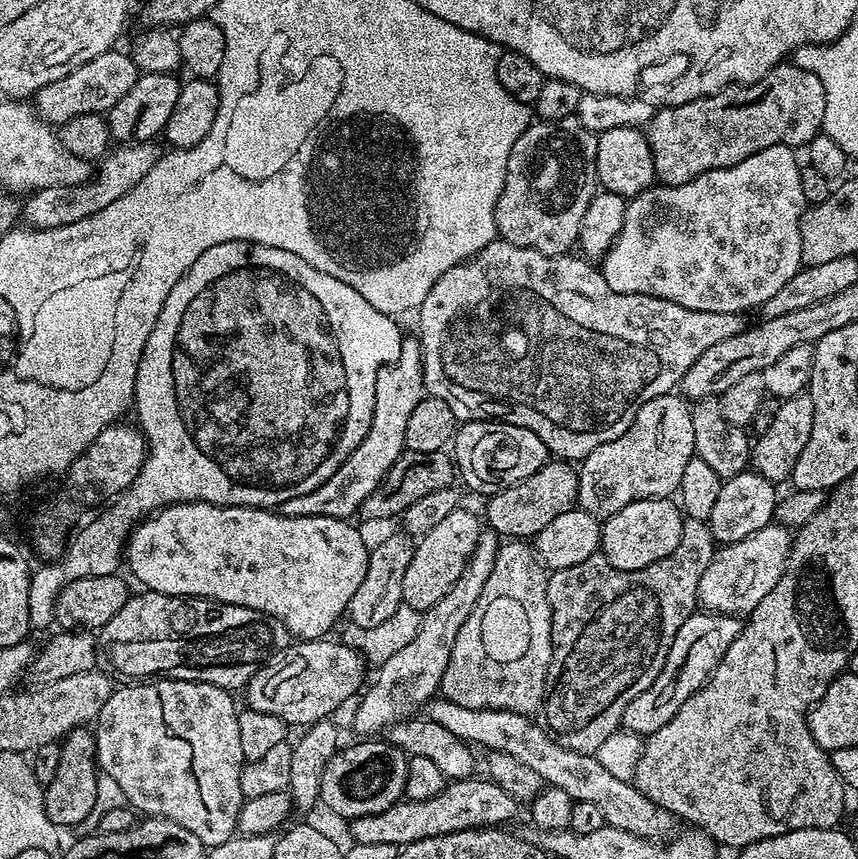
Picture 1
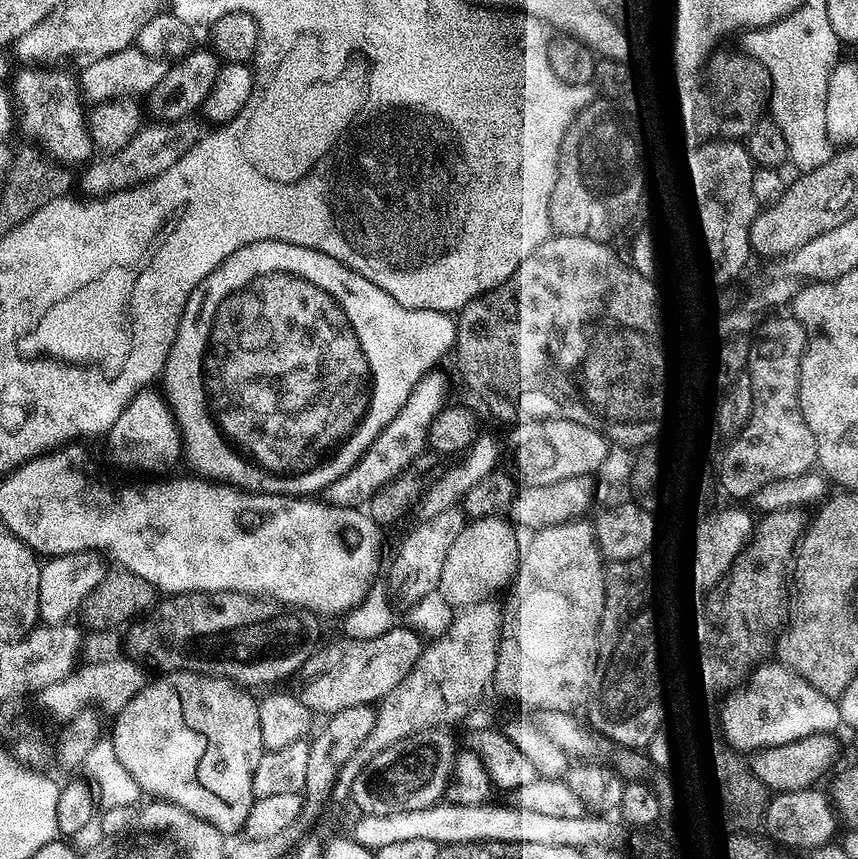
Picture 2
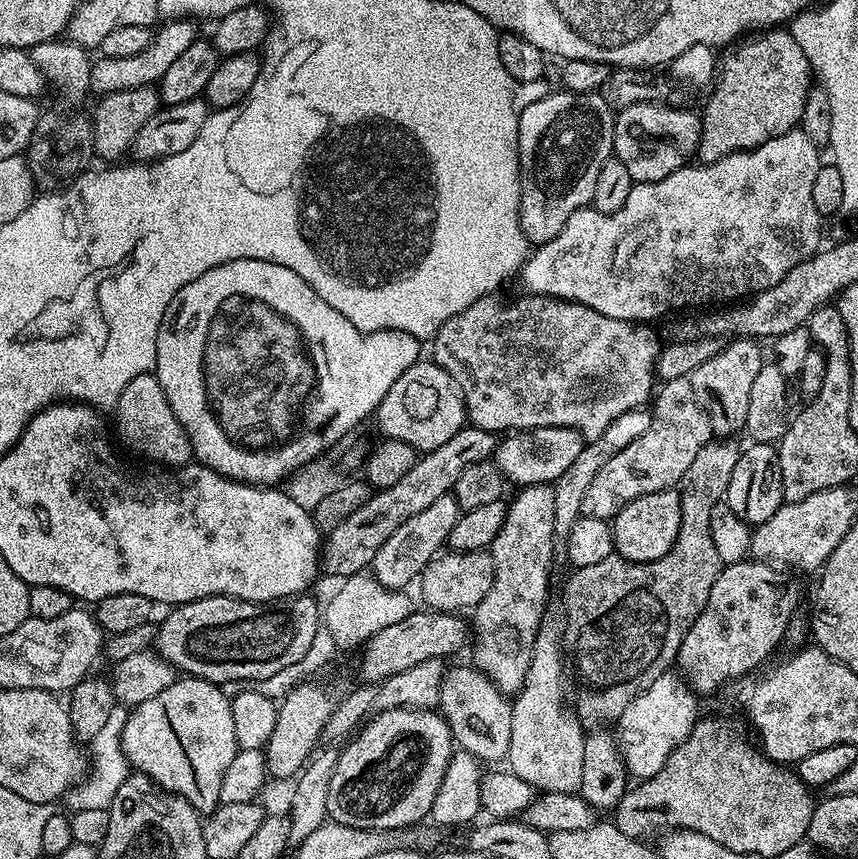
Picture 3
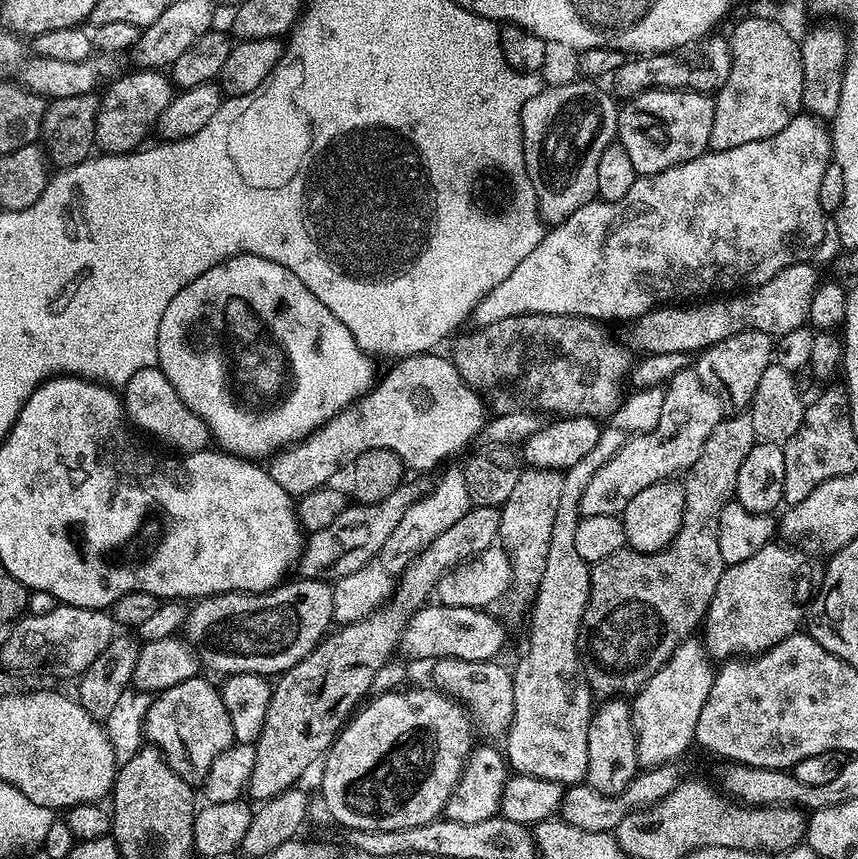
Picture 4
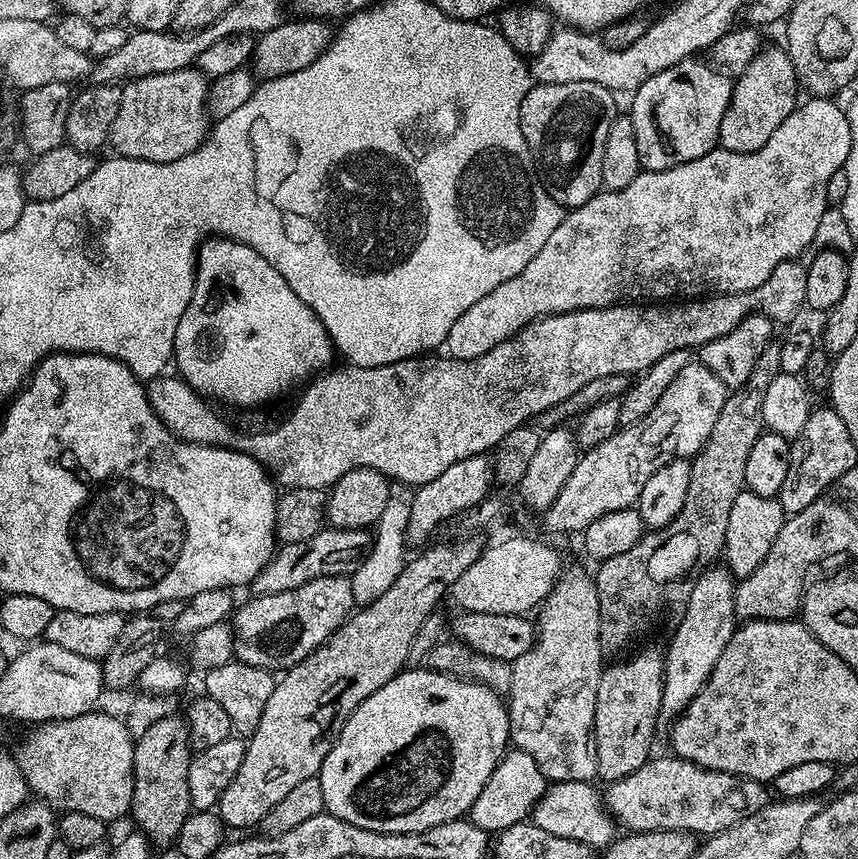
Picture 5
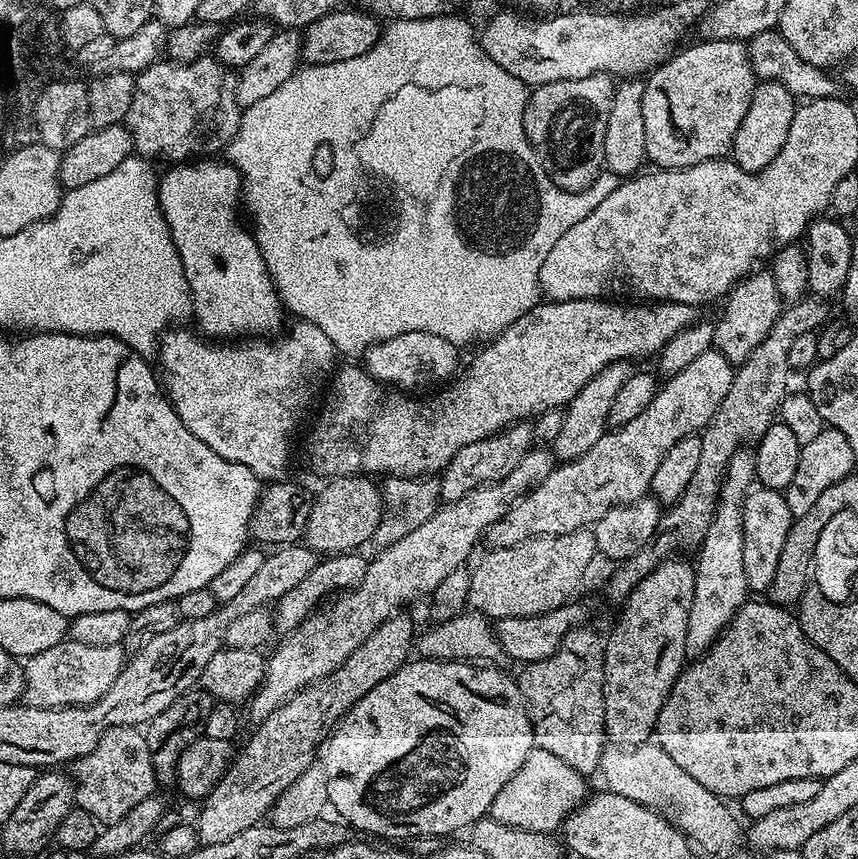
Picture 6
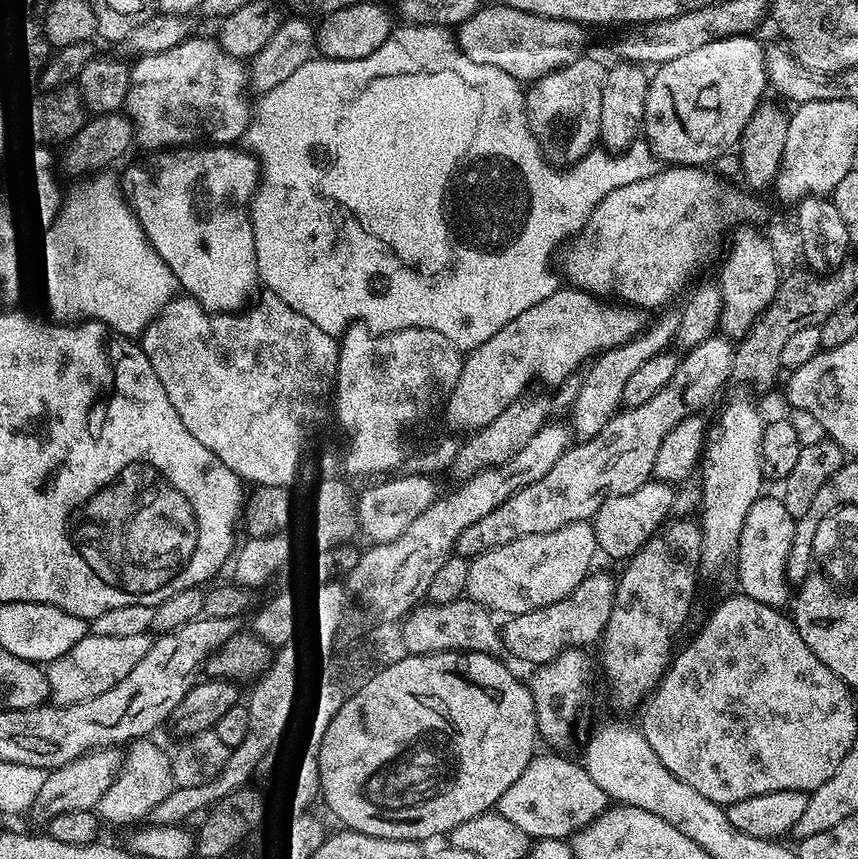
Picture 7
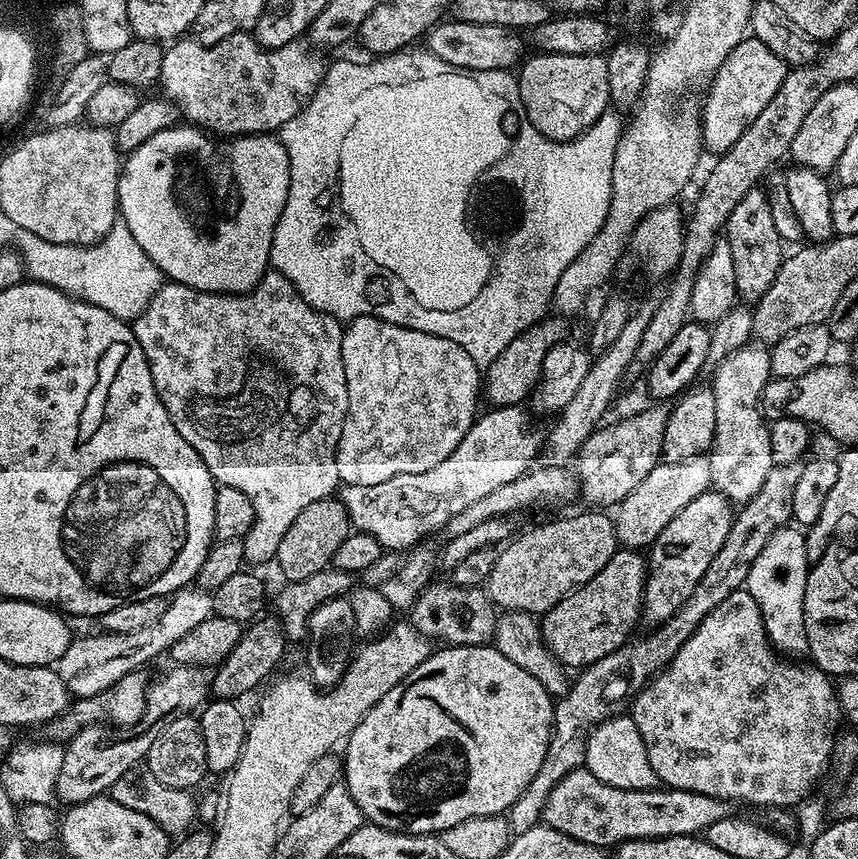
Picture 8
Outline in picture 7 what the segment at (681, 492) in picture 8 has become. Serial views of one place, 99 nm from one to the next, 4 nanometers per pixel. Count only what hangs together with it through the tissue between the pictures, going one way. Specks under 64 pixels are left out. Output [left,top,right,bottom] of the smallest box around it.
[590,479,676,562]

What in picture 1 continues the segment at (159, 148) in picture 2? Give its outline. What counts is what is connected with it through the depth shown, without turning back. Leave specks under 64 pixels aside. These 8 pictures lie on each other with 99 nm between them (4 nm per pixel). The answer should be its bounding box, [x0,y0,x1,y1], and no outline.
[22,142,162,228]

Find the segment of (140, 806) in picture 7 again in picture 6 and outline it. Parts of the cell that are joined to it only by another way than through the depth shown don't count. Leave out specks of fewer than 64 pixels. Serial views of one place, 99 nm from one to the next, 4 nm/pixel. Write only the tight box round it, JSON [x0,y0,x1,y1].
[71,726,158,826]

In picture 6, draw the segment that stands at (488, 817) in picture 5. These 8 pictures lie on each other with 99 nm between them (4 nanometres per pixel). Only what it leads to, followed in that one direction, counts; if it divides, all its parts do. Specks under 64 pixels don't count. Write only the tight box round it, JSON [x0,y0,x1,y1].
[491,747,590,833]

